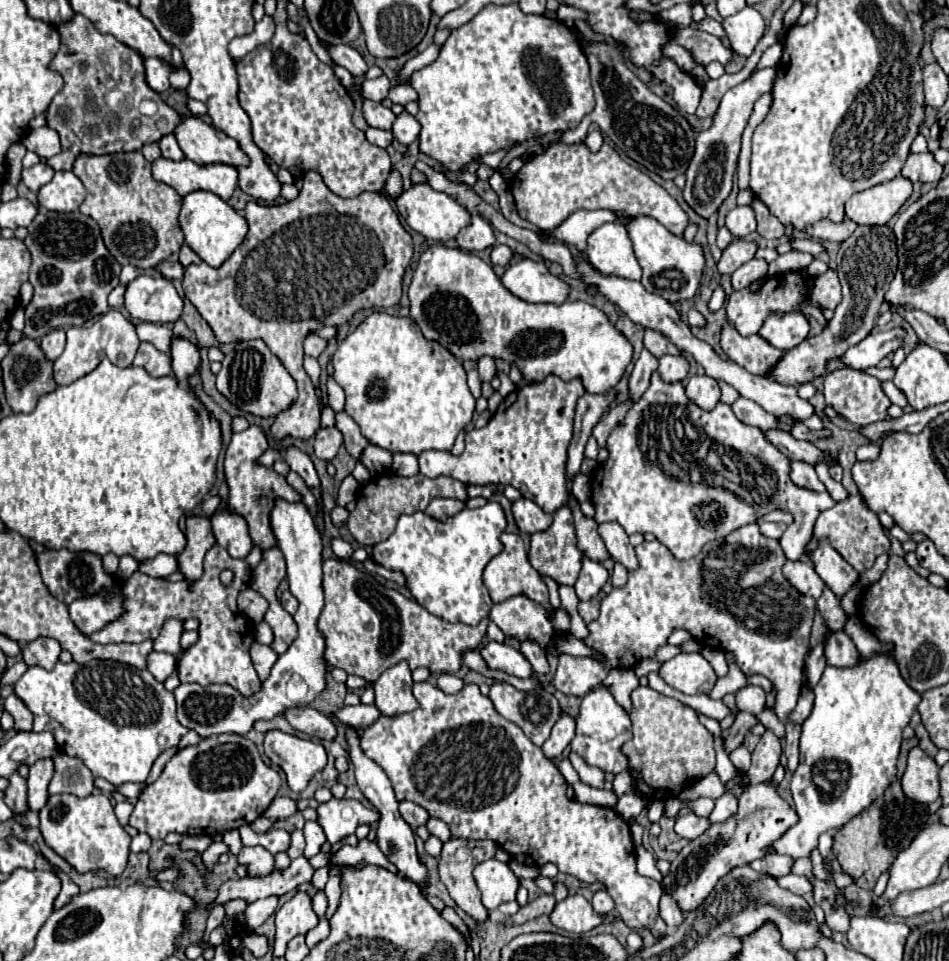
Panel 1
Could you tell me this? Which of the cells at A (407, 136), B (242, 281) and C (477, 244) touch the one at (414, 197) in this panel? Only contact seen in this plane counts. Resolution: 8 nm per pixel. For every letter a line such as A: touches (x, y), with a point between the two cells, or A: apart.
A: apart
B: touches (396, 210)
C: touches (464, 227)

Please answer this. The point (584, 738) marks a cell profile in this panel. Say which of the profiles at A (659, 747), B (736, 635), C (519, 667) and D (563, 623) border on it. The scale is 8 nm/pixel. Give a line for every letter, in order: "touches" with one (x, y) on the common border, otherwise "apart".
A: touches (628, 741)
B: touches (592, 689)
C: apart
D: apart

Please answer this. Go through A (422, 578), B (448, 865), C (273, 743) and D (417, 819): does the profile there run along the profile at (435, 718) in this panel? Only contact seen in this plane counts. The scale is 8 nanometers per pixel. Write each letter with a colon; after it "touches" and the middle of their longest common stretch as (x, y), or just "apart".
A: apart
B: touches (478, 839)
C: apart
D: touches (417, 805)

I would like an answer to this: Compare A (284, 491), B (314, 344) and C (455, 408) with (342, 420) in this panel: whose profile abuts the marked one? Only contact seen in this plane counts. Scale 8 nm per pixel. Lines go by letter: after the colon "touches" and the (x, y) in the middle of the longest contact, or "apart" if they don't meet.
A: apart
B: apart
C: touches (356, 424)

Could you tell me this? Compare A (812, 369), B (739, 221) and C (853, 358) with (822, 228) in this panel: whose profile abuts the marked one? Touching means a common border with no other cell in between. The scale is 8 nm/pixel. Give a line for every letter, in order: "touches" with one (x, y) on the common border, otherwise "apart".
A: touches (850, 235)
B: apart
C: apart

